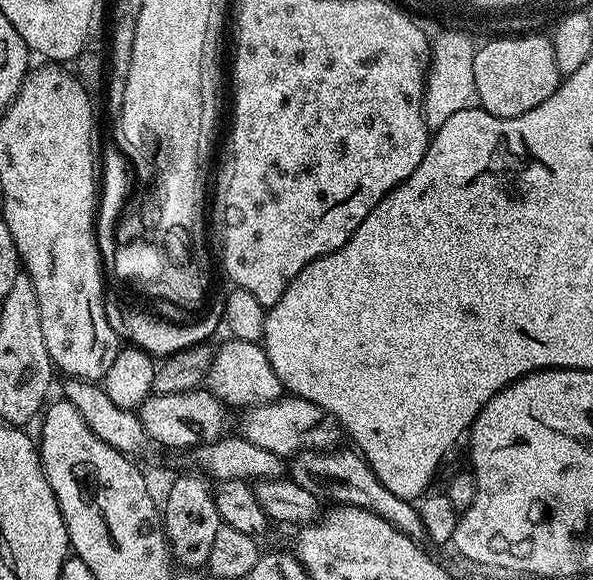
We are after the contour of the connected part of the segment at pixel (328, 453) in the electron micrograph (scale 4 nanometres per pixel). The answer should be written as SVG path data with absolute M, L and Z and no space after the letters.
M309 450L301 452L290 460L290 479L302 490L310 490L321 501L331 502L333 505L345 504L358 506L362 510L370 510L378 514L378 518L386 518L390 526L394 526L402 534L406 534L417 542L425 539L420 509L413 501L398 498L390 494L386 486L374 474L374 470L359 451L340 452L341 450Z

